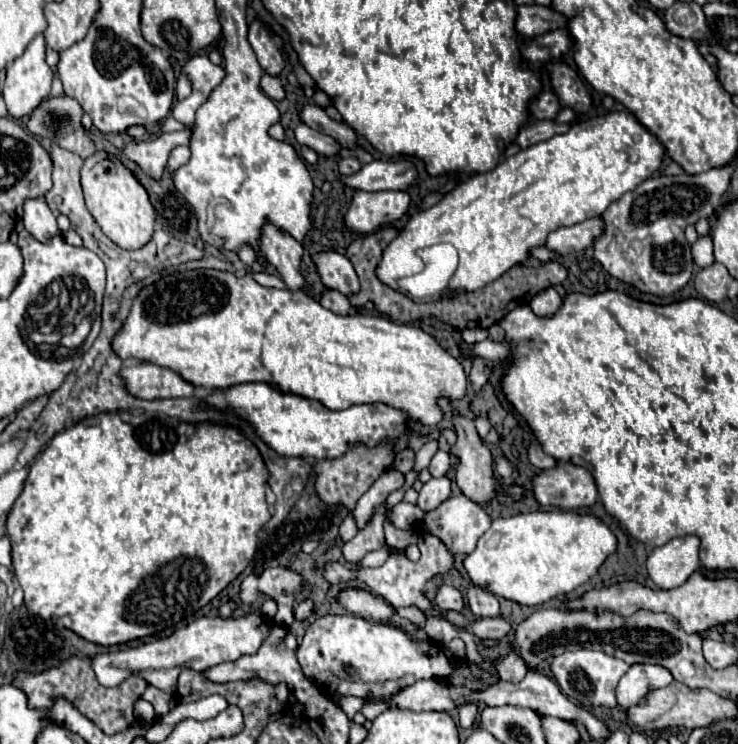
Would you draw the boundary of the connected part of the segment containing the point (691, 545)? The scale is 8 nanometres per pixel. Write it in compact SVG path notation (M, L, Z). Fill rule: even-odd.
M695 536L673 538L647 558L647 572L659 590L673 590L699 570L699 540Z

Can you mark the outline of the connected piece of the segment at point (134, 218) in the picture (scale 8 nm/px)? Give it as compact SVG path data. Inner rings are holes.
M97 152L95 156L87 158L81 168L81 186L87 208L109 240L113 240L123 250L141 250L141 246L153 238L155 210L145 188L135 180L135 176L117 158L103 156L107 154Z

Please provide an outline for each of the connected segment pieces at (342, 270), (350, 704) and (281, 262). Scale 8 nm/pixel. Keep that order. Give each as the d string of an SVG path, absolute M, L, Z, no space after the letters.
M321 252L313 260L315 260L319 276L327 288L337 290L345 296L357 294L359 278L357 278L351 262L345 256L337 254L337 252Z
M345 696L345 698L341 698L341 710L343 710L349 718L353 718L353 716L361 710L363 704L365 704L363 698L355 698L355 696Z
M275 226L263 228L263 240L261 248L269 260L269 264L275 266L279 276L283 278L285 286L293 292L305 290L307 280L301 274L301 258L303 258L303 246L291 238L289 234L279 232Z

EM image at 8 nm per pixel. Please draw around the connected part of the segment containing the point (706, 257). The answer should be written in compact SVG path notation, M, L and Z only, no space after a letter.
M699 236L697 242L691 246L691 254L693 254L693 260L695 260L695 264L697 264L699 268L711 266L711 264L715 262L711 236Z

